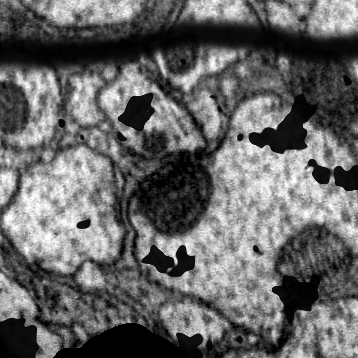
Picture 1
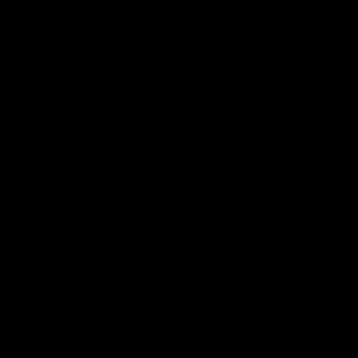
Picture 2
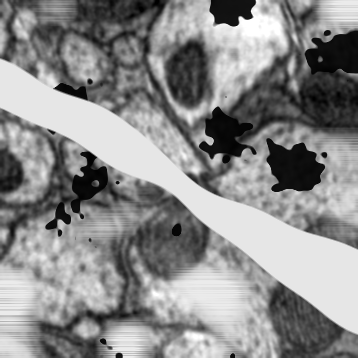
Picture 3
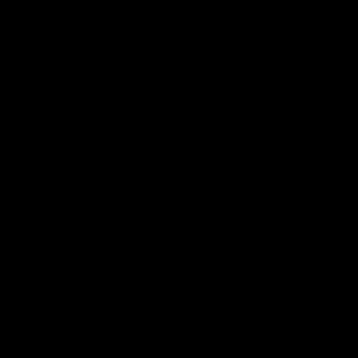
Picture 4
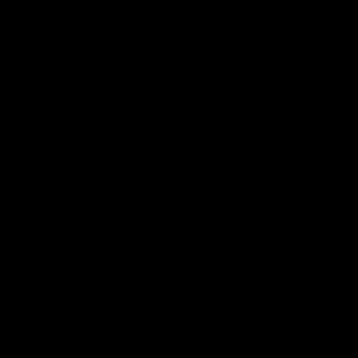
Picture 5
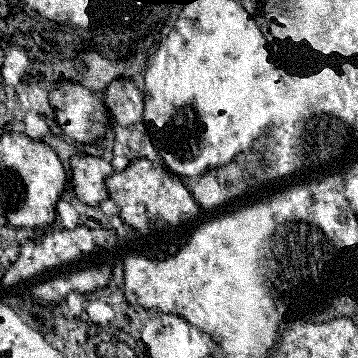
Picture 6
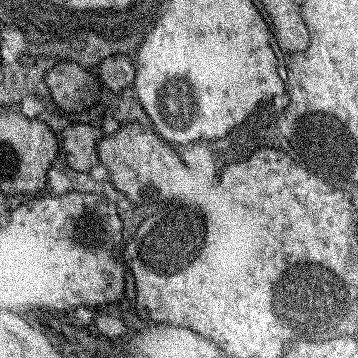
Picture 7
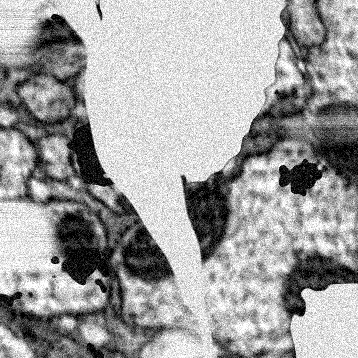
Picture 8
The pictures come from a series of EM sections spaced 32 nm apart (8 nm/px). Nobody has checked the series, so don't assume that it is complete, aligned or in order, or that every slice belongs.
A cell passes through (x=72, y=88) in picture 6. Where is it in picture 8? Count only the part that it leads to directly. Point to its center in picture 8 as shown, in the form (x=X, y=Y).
(x=47, y=100)

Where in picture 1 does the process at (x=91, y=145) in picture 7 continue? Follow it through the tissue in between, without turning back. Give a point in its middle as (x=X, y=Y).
(x=81, y=102)

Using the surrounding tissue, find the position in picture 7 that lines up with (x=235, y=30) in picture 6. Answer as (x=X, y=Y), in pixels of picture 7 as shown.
(x=230, y=4)

